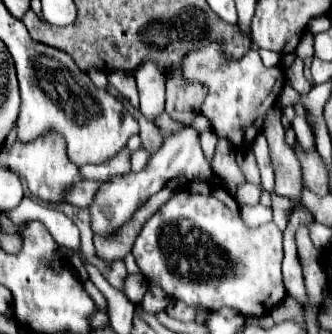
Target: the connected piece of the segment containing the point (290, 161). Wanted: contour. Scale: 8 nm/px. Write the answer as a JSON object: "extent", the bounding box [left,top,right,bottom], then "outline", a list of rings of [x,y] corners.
{"extent":[263,108,302,204],"outline":[[[272,108],[266,114],[263,124],[264,136],[268,140],[270,160],[274,168],[274,190],[282,196],[296,200],[300,204],[300,190],[302,190],[301,166],[294,154],[294,150],[284,140],[284,126],[280,122],[282,112],[280,108]]]}

